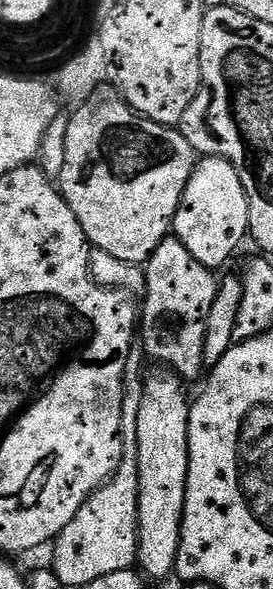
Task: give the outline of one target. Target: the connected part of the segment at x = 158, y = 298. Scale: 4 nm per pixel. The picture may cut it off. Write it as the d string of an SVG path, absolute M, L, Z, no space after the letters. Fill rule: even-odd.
M173 234L152 250L144 271L146 301L140 304L140 348L142 344L143 350L158 363L155 365L173 372L183 381L189 382L198 375L201 377L204 372L204 330L208 326L212 302L216 302L219 277L196 262L196 258L188 254L188 246Z

